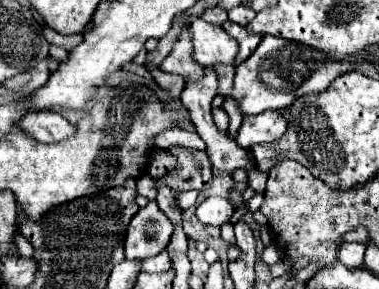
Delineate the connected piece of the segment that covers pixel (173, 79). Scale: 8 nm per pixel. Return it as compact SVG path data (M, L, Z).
M145 63L147 71L153 75L153 79L163 87L167 89L173 97L179 97L183 87L185 87L185 79L183 77L177 77L175 73L163 73L157 65L151 65L151 63Z

